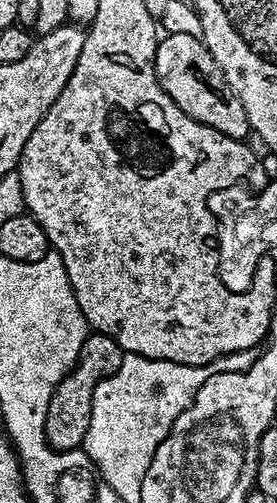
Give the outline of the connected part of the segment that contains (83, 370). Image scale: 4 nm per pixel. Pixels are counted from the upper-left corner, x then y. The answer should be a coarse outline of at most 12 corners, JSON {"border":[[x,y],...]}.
{"border":[[87,335],[77,364],[48,402],[44,430],[56,452],[82,448],[92,398],[120,370],[122,347]]}

